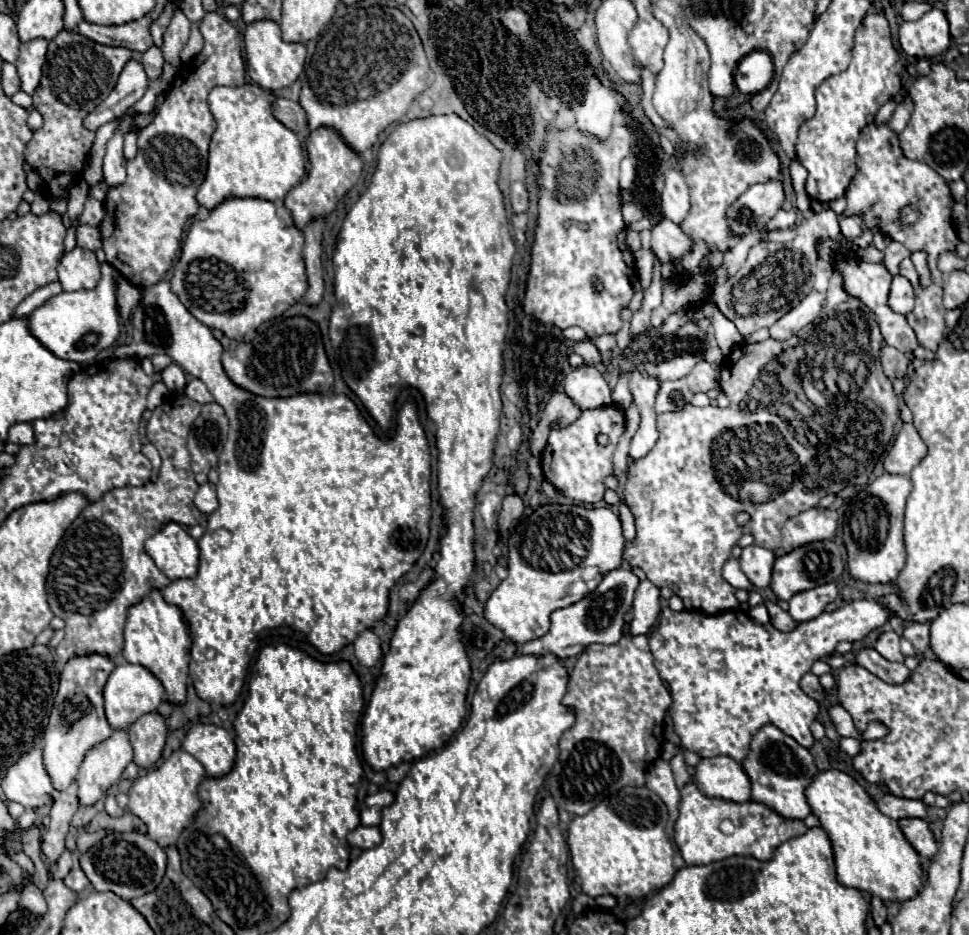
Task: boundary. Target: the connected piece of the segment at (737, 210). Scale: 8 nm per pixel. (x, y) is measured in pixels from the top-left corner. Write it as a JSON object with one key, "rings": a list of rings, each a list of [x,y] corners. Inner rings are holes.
{"rings":[[[778,180],[750,186],[728,210],[728,234],[744,236],[756,232],[768,224],[768,220],[780,210],[784,200],[784,190]]]}

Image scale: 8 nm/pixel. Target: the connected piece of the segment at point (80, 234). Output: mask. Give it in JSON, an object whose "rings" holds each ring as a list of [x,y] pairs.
{"rings":[[[78,224],[76,226],[76,242],[80,248],[86,248],[90,252],[98,252],[102,248],[100,230],[90,224]]]}

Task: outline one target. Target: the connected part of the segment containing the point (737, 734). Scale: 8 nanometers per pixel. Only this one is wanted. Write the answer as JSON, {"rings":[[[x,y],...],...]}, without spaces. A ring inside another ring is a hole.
{"rings":[[[856,600],[838,608],[834,612],[822,612],[810,622],[800,622],[790,634],[782,634],[770,622],[756,624],[742,610],[728,610],[722,614],[706,616],[702,612],[682,610],[674,612],[664,608],[658,616],[658,624],[650,632],[650,650],[654,654],[654,666],[660,678],[668,682],[672,694],[672,720],[674,730],[680,736],[682,748],[700,754],[702,758],[732,756],[742,762],[748,756],[752,736],[766,724],[774,724],[784,734],[794,738],[800,746],[812,748],[814,738],[810,734],[810,724],[818,716],[818,702],[804,694],[800,688],[800,678],[810,672],[810,666],[818,658],[826,658],[834,652],[836,644],[842,640],[862,640],[872,630],[880,628],[888,620],[888,610],[878,602]]]}

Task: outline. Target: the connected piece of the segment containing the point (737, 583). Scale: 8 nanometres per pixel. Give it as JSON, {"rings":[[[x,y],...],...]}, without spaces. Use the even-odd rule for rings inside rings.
{"rings":[[[728,558],[726,564],[722,566],[722,576],[728,584],[732,584],[734,588],[744,588],[750,590],[750,580],[742,574],[740,570],[740,562],[736,558]]]}

